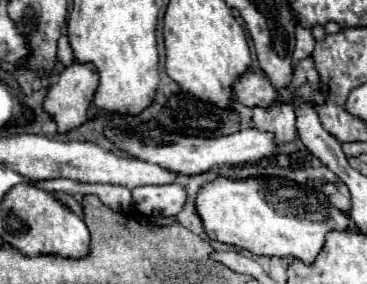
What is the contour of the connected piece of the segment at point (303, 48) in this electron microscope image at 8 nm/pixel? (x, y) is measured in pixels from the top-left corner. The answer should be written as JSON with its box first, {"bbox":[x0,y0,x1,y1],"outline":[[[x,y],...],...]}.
{"bbox":[293,23,315,63],"outline":[[[297,23],[297,29],[295,29],[295,37],[297,37],[297,45],[295,45],[295,51],[293,51],[293,63],[309,57],[313,53],[313,47],[315,47],[315,39],[311,35],[311,29],[299,27],[299,23]]]}

